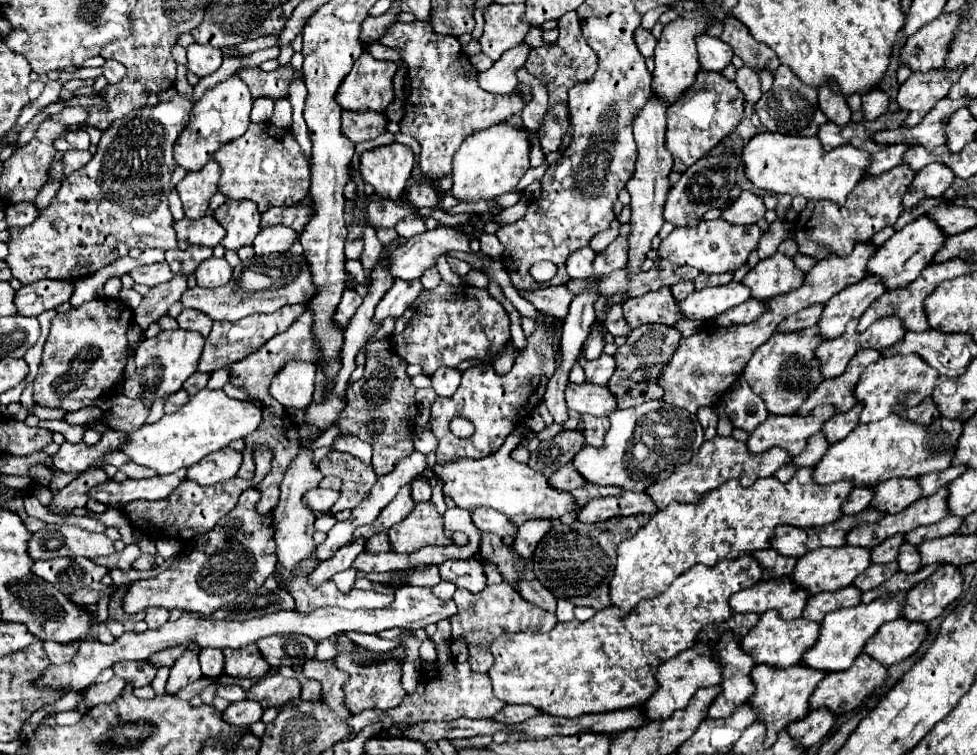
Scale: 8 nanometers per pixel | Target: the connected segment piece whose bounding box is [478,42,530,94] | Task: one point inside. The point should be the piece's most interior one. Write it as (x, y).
(501, 79)

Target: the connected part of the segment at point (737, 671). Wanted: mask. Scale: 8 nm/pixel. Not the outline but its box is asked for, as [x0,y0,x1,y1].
[708,630,754,720]

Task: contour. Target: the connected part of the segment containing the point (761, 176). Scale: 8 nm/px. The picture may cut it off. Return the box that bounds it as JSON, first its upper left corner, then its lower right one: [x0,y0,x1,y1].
[742,130,870,204]

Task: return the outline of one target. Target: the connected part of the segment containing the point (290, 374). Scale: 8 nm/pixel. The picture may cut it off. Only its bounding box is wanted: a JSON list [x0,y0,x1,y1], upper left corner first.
[270,360,314,408]

